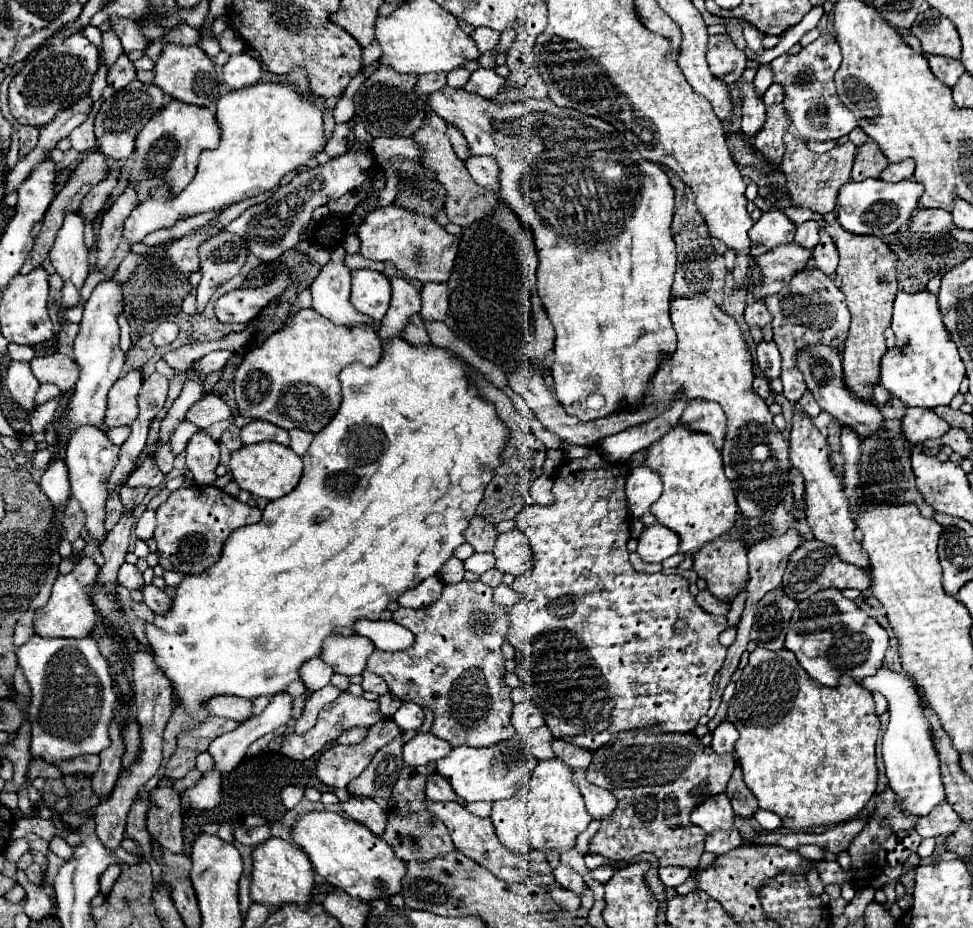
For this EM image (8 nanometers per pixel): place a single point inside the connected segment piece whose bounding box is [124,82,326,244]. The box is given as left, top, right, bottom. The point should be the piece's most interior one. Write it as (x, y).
(267, 129)

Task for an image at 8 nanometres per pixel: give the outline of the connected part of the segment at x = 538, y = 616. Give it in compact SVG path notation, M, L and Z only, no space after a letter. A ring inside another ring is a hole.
M590 448L590 456L582 460L574 460L564 464L558 470L558 476L554 478L552 496L554 502L550 506L530 504L516 516L516 526L524 532L524 536L530 540L534 548L534 570L530 574L522 574L514 580L512 588L522 592L522 602L510 608L510 630L508 630L508 642L518 650L516 658L516 674L520 680L520 686L524 688L528 700L532 700L538 710L544 714L546 726L550 728L552 736L558 740L566 740L574 746L580 746L584 750L600 750L602 746L610 744L618 732L624 730L644 730L656 726L662 734L670 732L694 732L698 720L708 712L710 708L710 692L712 692L712 680L716 672L722 668L726 660L726 648L718 642L718 636L728 628L728 620L724 616L714 614L702 614L698 610L698 604L694 602L694 596L688 592L688 580L682 576L664 576L664 574L642 574L636 572L628 560L628 540L630 540L630 524L628 524L628 508L626 508L626 496L624 496L624 470L622 466L606 462L604 456L600 456L598 448ZM684 618L686 628L682 632L674 632L676 620Z

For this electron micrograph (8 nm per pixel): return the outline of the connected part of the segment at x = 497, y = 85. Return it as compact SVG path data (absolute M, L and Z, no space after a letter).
M474 70L472 76L470 76L470 82L464 86L466 90L486 98L486 100L492 100L496 98L502 90L510 88L508 82L504 78L500 78L494 70Z

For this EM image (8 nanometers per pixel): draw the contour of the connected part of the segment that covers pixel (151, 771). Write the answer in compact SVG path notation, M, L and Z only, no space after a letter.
M138 646L132 652L132 688L134 688L134 714L136 714L136 722L140 726L140 752L138 752L136 762L130 768L120 772L112 794L94 808L96 834L98 834L100 842L104 846L108 846L110 850L120 846L120 842L124 838L124 828L126 828L126 814L128 814L132 802L136 800L142 786L158 772L158 768L162 764L162 732L174 710L174 688L172 688L170 680L166 678L166 674L156 666L152 652L142 646Z

